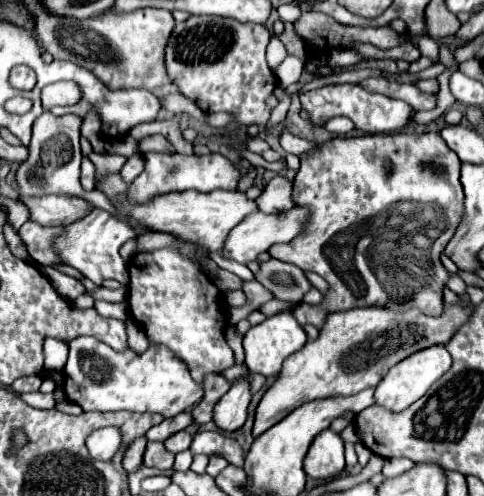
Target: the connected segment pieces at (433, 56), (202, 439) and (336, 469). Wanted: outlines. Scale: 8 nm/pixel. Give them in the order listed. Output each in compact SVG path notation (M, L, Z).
M422 38L422 40L414 42L414 44L418 46L418 50L420 50L424 56L428 56L430 60L434 60L434 64L440 62L440 56L438 56L438 44L436 44L434 40L430 40L430 38Z
M196 432L192 436L192 454L222 456L234 466L244 466L244 450L240 444L220 432Z
M332 430L320 432L304 458L304 470L310 478L328 480L344 470L344 442Z

